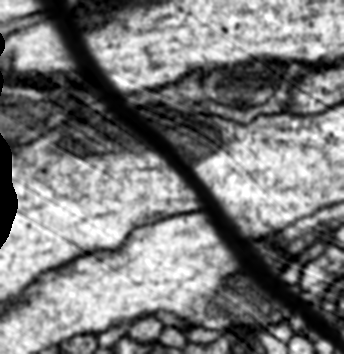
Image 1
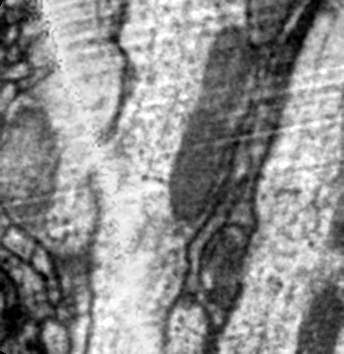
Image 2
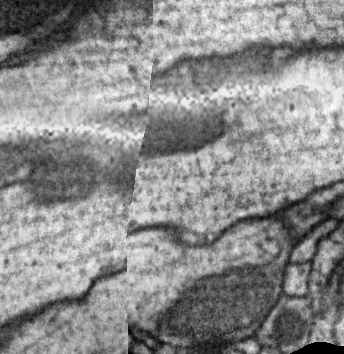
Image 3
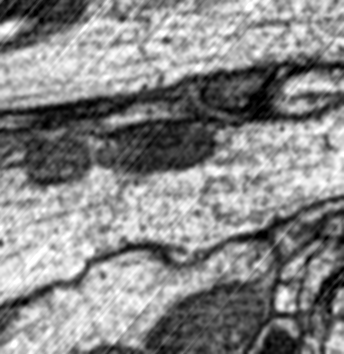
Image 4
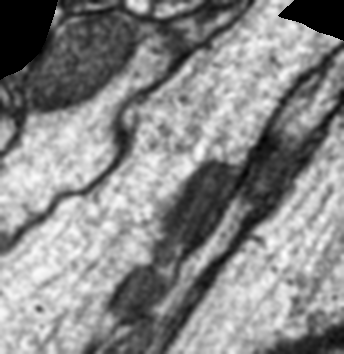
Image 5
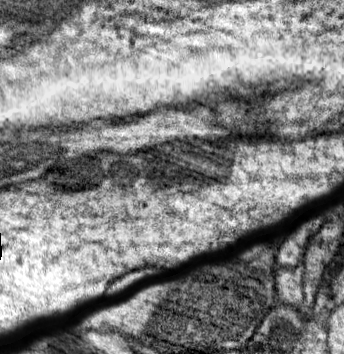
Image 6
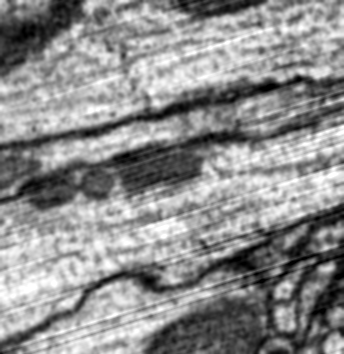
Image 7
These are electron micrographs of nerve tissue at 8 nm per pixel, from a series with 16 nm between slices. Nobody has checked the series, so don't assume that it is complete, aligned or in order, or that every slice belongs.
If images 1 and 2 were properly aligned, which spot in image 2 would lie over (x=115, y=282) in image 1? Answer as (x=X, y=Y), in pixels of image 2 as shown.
(x=86, y=25)

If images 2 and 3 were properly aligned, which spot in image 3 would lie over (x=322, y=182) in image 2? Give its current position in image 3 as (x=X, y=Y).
(x=113, y=49)

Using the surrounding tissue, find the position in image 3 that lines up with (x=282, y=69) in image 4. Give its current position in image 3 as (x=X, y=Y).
(x=277, y=52)

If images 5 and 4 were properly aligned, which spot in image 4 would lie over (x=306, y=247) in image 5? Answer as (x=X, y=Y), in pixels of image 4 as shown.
(x=175, y=31)

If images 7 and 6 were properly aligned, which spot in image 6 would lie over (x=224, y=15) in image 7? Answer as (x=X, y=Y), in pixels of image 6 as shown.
(x=234, y=4)

